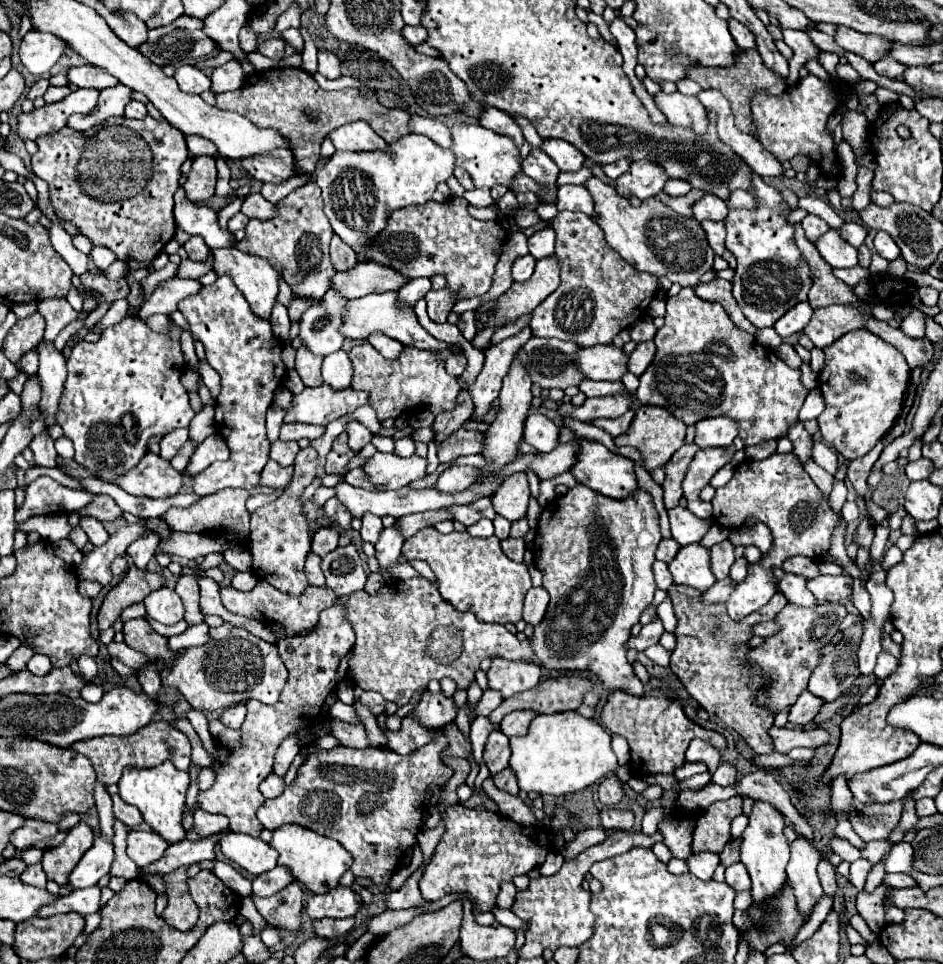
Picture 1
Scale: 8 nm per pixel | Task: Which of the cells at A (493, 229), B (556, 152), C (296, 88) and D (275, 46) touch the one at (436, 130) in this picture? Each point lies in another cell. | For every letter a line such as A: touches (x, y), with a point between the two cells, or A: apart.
A: apart
B: apart
C: touches (409, 124)
D: apart

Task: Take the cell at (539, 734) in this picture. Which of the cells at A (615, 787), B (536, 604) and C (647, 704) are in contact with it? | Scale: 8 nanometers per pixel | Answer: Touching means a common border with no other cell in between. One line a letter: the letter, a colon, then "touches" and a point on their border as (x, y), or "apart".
A: touches (603, 778)
B: apart
C: touches (604, 726)

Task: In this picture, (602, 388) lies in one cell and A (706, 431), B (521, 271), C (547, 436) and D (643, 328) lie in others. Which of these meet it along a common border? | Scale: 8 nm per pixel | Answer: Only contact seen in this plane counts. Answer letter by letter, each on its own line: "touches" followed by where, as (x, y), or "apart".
A: apart
B: apart
C: apart
D: apart

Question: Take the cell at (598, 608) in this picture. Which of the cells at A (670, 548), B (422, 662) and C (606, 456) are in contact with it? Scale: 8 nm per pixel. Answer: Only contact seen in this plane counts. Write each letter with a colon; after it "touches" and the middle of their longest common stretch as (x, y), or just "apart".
A: touches (657, 548)
B: touches (534, 651)
C: touches (606, 495)

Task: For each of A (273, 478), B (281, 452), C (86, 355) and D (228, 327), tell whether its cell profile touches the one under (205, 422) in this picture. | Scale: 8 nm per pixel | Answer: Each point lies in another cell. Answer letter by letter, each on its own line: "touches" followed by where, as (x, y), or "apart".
A: apart
B: apart
C: touches (191, 420)
D: touches (214, 420)

